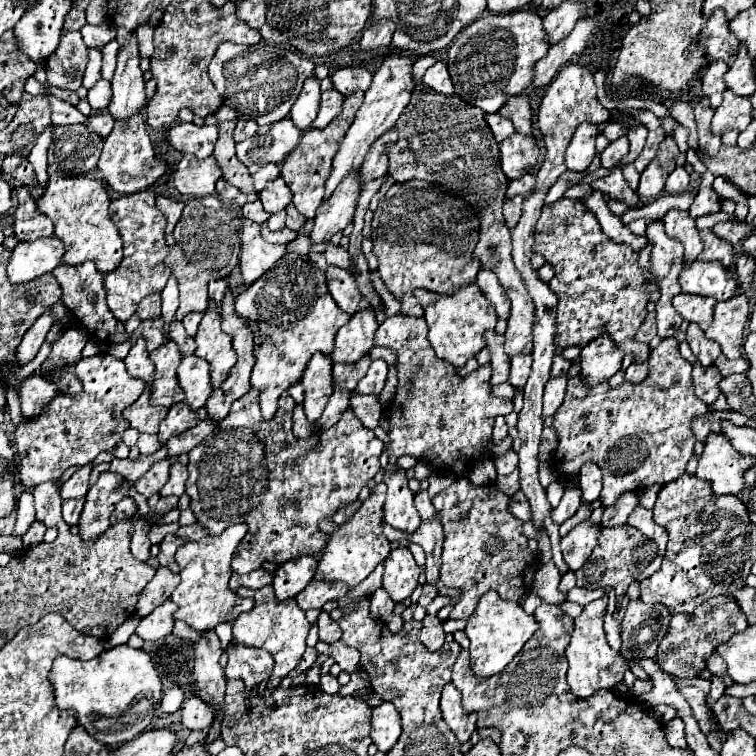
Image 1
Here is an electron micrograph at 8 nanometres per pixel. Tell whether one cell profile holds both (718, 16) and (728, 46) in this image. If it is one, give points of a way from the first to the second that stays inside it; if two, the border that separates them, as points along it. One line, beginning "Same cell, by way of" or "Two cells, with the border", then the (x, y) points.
Same cell, by way of (720, 31)

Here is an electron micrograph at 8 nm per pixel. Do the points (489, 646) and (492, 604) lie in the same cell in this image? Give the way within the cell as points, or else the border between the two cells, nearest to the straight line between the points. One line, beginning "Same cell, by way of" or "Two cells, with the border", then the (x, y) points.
Same cell, by way of (493, 638)

